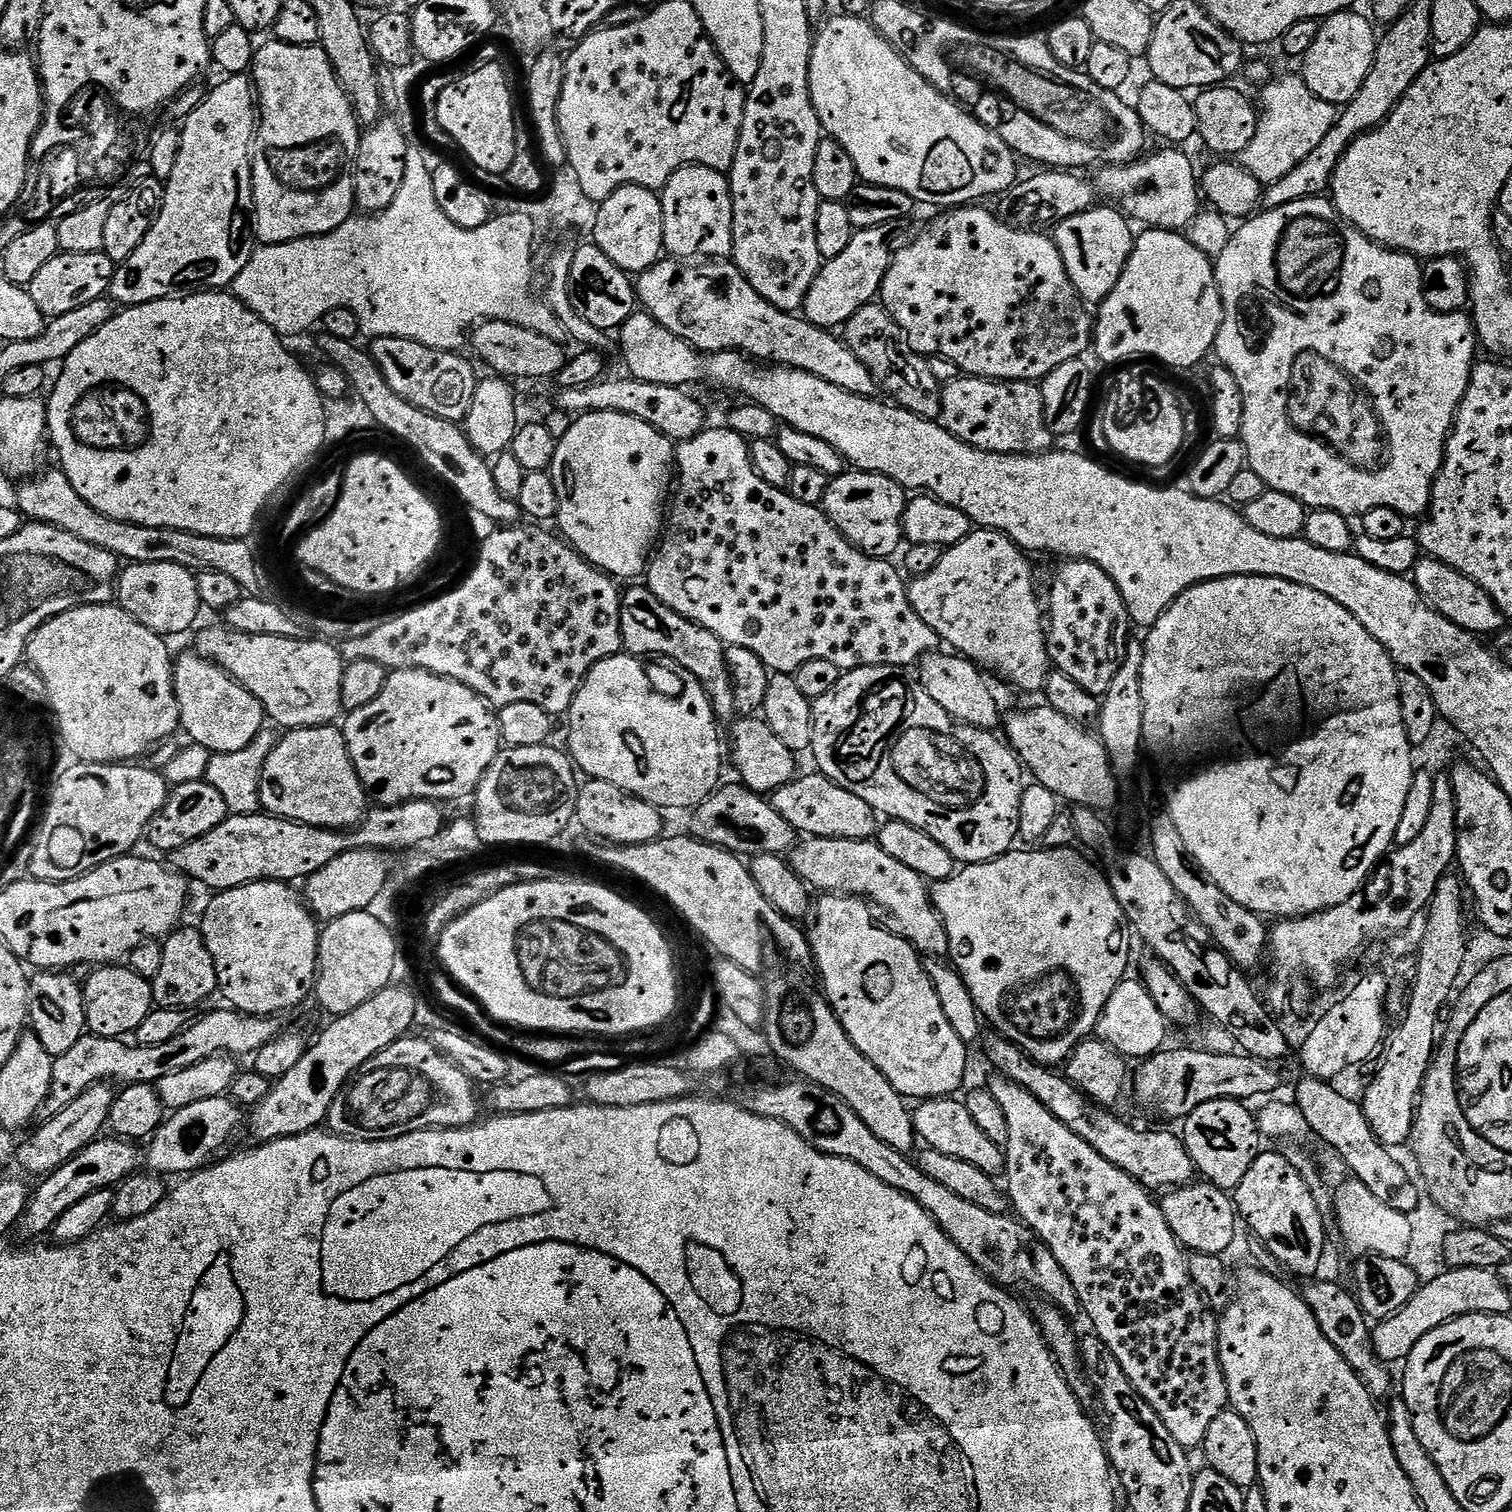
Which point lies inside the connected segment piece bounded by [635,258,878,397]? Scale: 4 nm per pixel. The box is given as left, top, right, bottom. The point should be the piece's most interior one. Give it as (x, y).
(709, 304)

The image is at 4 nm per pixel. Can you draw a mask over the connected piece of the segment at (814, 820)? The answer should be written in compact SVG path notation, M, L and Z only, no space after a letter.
M823 774L815 775L797 775L789 784L771 793L774 810L778 810L778 814L782 814L782 818L786 818L786 822L790 822L797 833L808 838L821 836L843 840L873 839L878 832L878 813L866 802L862 802L858 794L850 794L850 790L838 786Z

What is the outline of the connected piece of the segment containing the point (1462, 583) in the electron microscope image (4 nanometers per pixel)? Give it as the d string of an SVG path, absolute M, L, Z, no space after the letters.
M1422 558L1416 563L1414 583L1418 590L1439 610L1454 626L1462 626L1462 630L1475 634L1480 638L1488 638L1505 627L1506 617L1500 613L1500 607L1490 598L1478 582L1474 582L1466 574L1446 566L1441 560Z

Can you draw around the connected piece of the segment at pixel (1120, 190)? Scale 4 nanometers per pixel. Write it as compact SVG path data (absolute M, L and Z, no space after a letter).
M1164 146L1161 152L1150 152L1130 164L1101 167L1097 171L1100 173L1094 176L1095 183L1103 195L1105 192L1106 195L1113 196L1124 215L1133 221L1141 220L1148 228L1187 229L1197 216L1200 202L1202 203L1198 170L1196 172L1191 158L1184 150Z

